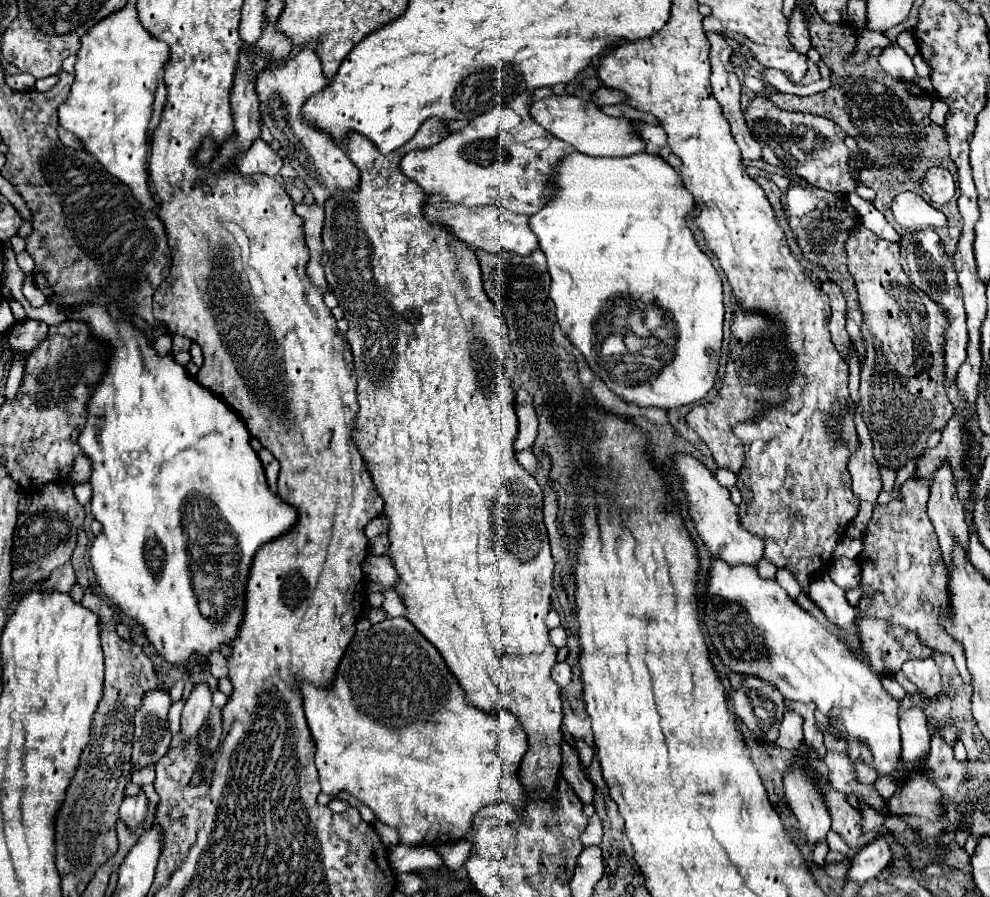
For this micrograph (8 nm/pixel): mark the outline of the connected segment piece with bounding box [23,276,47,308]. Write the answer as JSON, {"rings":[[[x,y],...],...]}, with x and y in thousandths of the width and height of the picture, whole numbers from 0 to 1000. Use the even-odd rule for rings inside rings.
{"rings":[[[25,308],[25,314],[23,314],[23,328],[25,328],[25,332],[29,334],[29,339],[31,339],[33,343],[39,343],[39,341],[43,341],[43,339],[47,337],[47,332],[43,330],[43,326],[35,319],[33,308]]]}

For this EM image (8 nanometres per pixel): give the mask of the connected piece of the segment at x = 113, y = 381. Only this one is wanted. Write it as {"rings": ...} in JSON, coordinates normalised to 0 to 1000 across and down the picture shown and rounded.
{"rings":[[[88,339],[84,346],[72,346],[70,355],[72,357],[86,357],[90,366],[96,366],[96,375],[106,379],[108,384],[114,386],[110,412],[104,421],[104,428],[98,430],[96,441],[90,446],[90,464],[88,464],[88,475],[80,486],[80,497],[84,504],[94,513],[94,528],[92,528],[92,540],[94,540],[94,553],[92,553],[92,569],[94,575],[104,584],[104,593],[94,602],[92,606],[92,631],[98,644],[98,651],[104,656],[106,664],[122,678],[128,687],[132,687],[142,700],[151,718],[157,722],[161,731],[165,731],[167,738],[173,742],[183,742],[187,745],[191,736],[197,736],[199,742],[205,742],[211,738],[211,731],[215,727],[221,727],[225,720],[231,720],[239,707],[241,698],[245,693],[245,678],[247,678],[247,653],[252,644],[252,633],[254,627],[260,618],[260,613],[290,595],[294,586],[300,584],[300,571],[298,566],[290,564],[290,560],[282,557],[280,551],[274,548],[266,520],[258,506],[258,502],[252,497],[252,482],[245,473],[245,468],[229,453],[225,450],[223,444],[213,439],[213,435],[203,433],[195,421],[189,419],[187,410],[175,401],[175,397],[159,397],[155,386],[148,381],[144,370],[136,366],[134,361],[128,361],[124,355],[120,355],[122,346],[112,339],[112,341],[102,341],[102,339]]]}

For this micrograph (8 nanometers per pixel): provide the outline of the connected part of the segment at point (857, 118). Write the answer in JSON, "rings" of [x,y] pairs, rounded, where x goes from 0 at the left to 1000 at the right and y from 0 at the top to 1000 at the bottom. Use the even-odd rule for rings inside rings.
{"rings":[[[813,4],[813,16],[817,25],[817,38],[821,54],[831,62],[833,71],[839,71],[839,98],[821,105],[815,109],[807,109],[807,116],[801,105],[781,103],[777,109],[789,120],[797,125],[817,125],[823,129],[833,129],[847,138],[854,149],[862,152],[868,161],[872,174],[882,181],[882,187],[872,190],[870,205],[884,212],[884,232],[896,243],[896,247],[904,254],[908,252],[900,236],[900,225],[908,214],[926,212],[926,201],[940,185],[965,187],[959,174],[959,161],[951,140],[946,140],[938,132],[940,107],[930,100],[924,91],[904,89],[900,87],[886,69],[890,54],[882,54],[878,60],[882,67],[874,71],[860,71],[856,65],[866,56],[866,40],[862,29],[852,27],[835,27],[825,13],[821,4]],[[961,181],[961,183],[955,183]]]}

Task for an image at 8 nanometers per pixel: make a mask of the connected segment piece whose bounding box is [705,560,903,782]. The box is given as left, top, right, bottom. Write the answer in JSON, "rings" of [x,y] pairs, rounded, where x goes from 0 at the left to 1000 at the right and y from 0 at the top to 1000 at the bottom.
{"rings":[[[720,624],[720,635],[714,649],[716,676],[712,676],[712,698],[720,713],[720,720],[728,738],[746,751],[767,754],[781,763],[795,780],[811,785],[821,783],[827,794],[837,798],[841,814],[847,814],[847,823],[833,825],[833,834],[858,843],[862,852],[874,849],[886,858],[888,865],[900,865],[904,872],[910,870],[910,816],[908,812],[908,783],[894,771],[886,749],[872,740],[841,705],[831,700],[817,682],[805,676],[803,669],[783,649],[771,647],[763,633],[742,631],[734,633],[730,624]]]}

